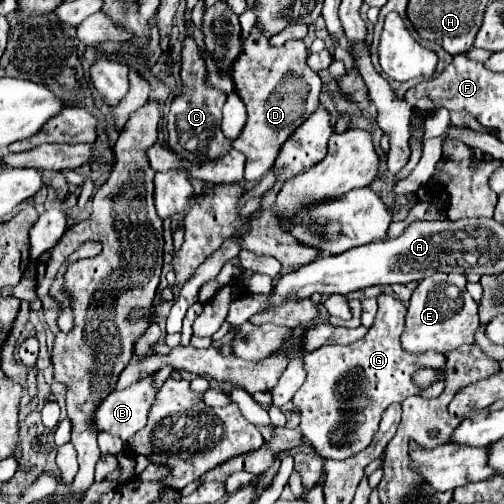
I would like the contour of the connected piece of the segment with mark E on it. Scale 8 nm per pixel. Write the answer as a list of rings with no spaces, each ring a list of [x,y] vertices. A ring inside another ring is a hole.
[[[433,274],[419,282],[413,290],[407,310],[407,328],[403,336],[403,348],[409,352],[435,350],[441,354],[459,348],[461,344],[471,344],[475,330],[479,326],[477,302],[467,292],[465,274]]]

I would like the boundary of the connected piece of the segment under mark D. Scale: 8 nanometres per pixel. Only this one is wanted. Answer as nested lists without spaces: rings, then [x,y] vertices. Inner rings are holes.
[[[253,26],[243,48],[233,64],[233,82],[237,96],[247,106],[247,122],[233,140],[233,148],[247,156],[245,180],[257,182],[273,166],[283,142],[317,110],[323,80],[307,66],[307,48],[301,40],[291,40],[275,48]]]

